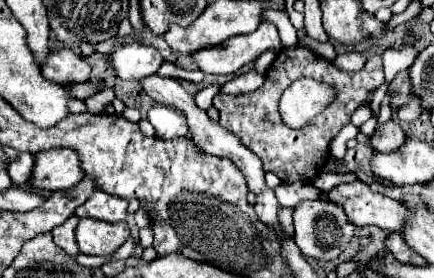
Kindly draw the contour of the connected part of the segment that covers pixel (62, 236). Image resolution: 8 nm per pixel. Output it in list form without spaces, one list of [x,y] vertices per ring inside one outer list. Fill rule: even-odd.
[[[71,215],[63,225],[55,227],[51,231],[57,247],[61,247],[63,251],[67,251],[67,255],[71,255],[71,257],[75,257],[79,253],[77,243],[75,243],[75,227],[77,227],[77,223],[79,223],[79,217]]]

